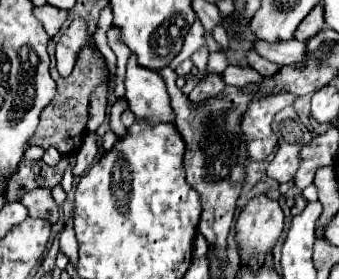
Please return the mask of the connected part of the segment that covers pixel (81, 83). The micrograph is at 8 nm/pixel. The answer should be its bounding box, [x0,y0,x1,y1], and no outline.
[31,59,103,155]

